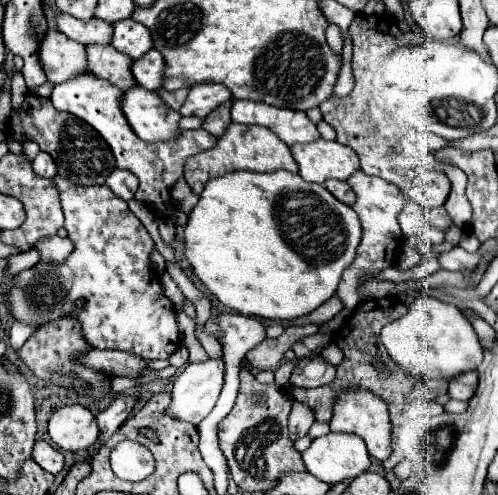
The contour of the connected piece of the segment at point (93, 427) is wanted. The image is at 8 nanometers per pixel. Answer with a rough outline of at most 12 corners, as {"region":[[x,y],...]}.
{"region":[[71,404],[53,412],[49,436],[79,452],[99,440],[95,416]]}

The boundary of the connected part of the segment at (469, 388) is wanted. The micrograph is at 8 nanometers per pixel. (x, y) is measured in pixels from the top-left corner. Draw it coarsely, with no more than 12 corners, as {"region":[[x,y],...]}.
{"region":[[477,372],[457,376],[449,384],[449,396],[469,402],[477,390]]}

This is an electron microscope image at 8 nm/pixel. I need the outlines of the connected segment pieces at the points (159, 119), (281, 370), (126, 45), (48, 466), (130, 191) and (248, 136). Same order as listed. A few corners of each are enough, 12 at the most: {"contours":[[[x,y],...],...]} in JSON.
{"contours":[[[127,90],[123,112],[145,142],[181,136],[181,114],[157,92]],[[285,362],[275,370],[275,384],[289,386],[291,370],[297,362]],[[131,18],[113,24],[119,52],[137,60],[153,48],[149,28]],[[37,442],[33,460],[47,472],[63,470],[63,454],[47,442]],[[129,170],[111,172],[105,184],[115,196],[131,200],[139,188]],[[233,122],[185,162],[199,196],[211,176],[299,166],[271,130]]]}

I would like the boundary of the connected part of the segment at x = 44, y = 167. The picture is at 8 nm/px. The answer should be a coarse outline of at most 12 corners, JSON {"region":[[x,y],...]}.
{"region":[[47,152],[37,154],[33,170],[37,176],[53,178],[57,166]]}

